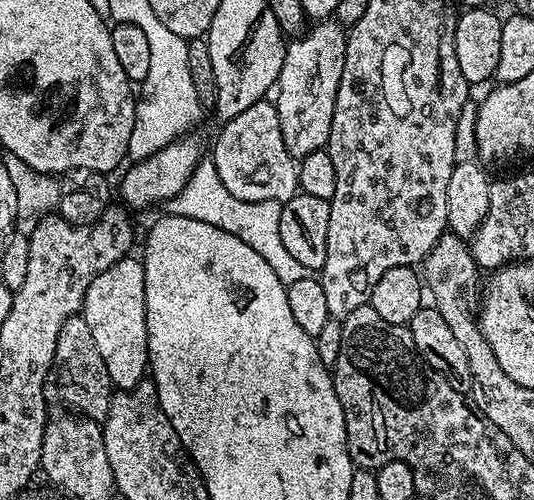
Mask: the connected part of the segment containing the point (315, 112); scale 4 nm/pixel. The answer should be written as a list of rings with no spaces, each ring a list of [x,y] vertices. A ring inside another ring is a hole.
[[[336,21],[313,22],[303,35],[287,44],[282,73],[276,78],[274,102],[278,125],[282,125],[282,141],[286,141],[288,154],[297,161],[327,148],[347,44],[345,28]]]

